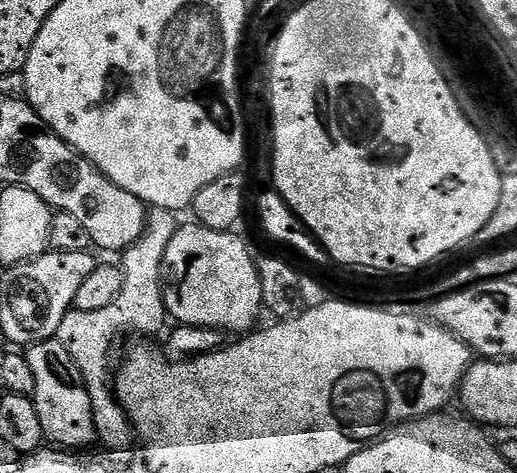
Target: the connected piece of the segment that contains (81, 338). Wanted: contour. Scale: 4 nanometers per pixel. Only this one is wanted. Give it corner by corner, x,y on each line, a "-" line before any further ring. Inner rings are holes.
152,209
147,216
147,226
143,234
133,245
122,251
121,269
123,282
120,291
113,301
100,310
67,311
61,320
59,343
73,356
73,362
83,377
83,386
89,392
93,406
93,424
98,441
104,442
111,450
123,450
133,442
133,427
123,411
123,405
116,398
113,389
113,362
111,366
111,349
115,346
115,337
122,330
136,330
147,334
163,326
163,318
168,317
167,308
163,305
163,261
165,248
173,240
177,229
176,215
169,210

